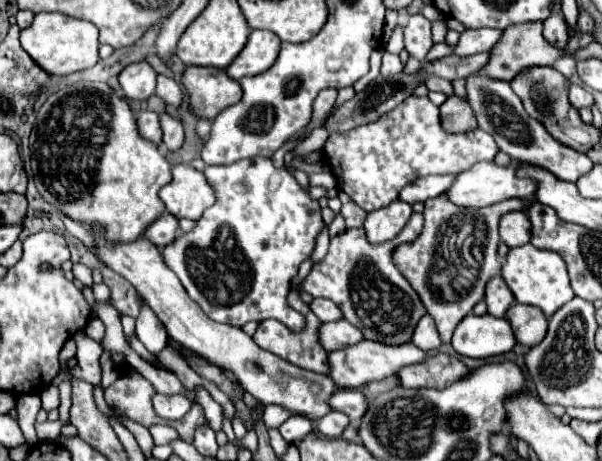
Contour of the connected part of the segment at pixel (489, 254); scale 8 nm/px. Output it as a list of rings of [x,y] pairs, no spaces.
[[[440,194],[438,198],[430,198],[424,204],[424,228],[418,240],[394,248],[392,258],[400,274],[404,274],[404,278],[418,292],[426,312],[434,318],[442,344],[450,344],[458,322],[472,312],[476,302],[484,298],[486,282],[500,272],[496,254],[500,242],[498,220],[506,212],[528,208],[530,200],[508,198],[496,202],[494,206],[466,210],[464,206],[454,206],[446,194]]]

